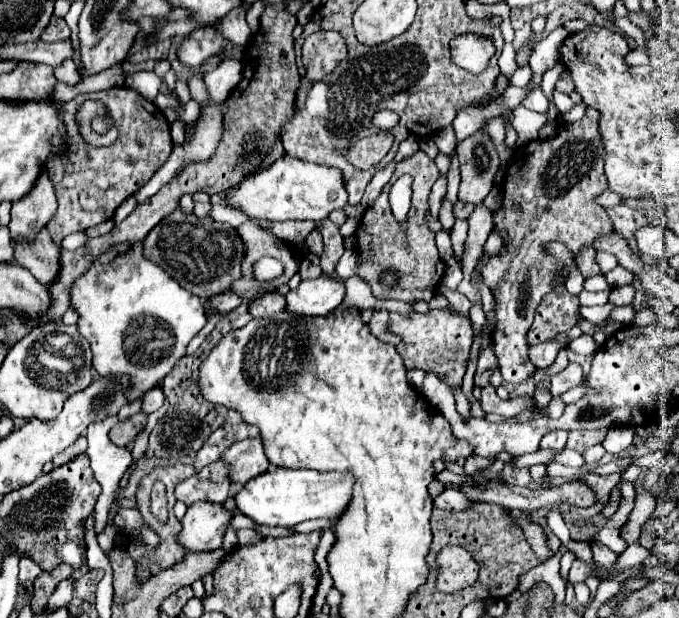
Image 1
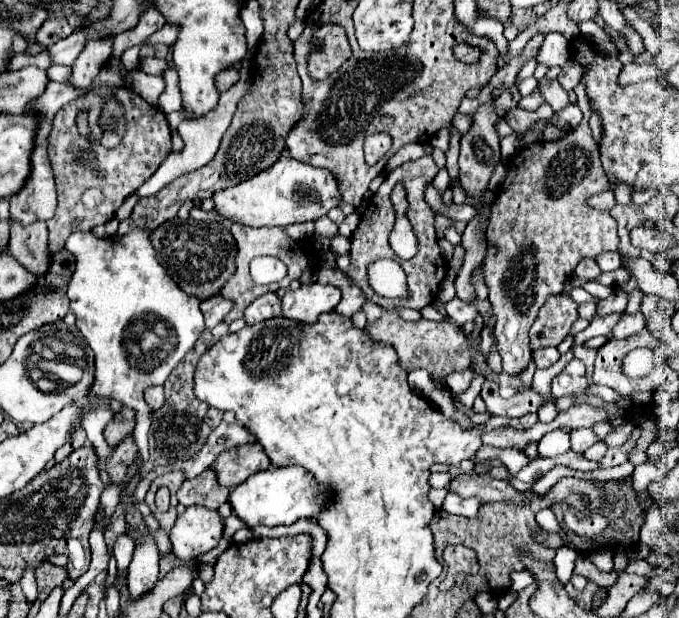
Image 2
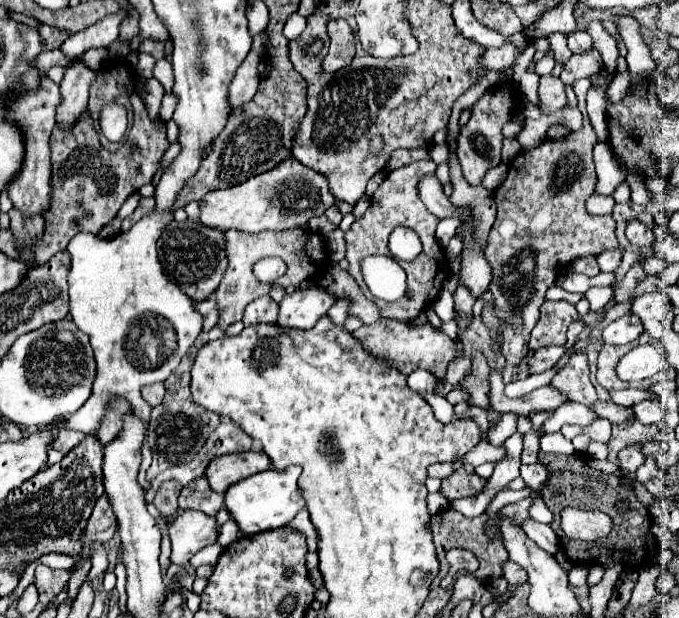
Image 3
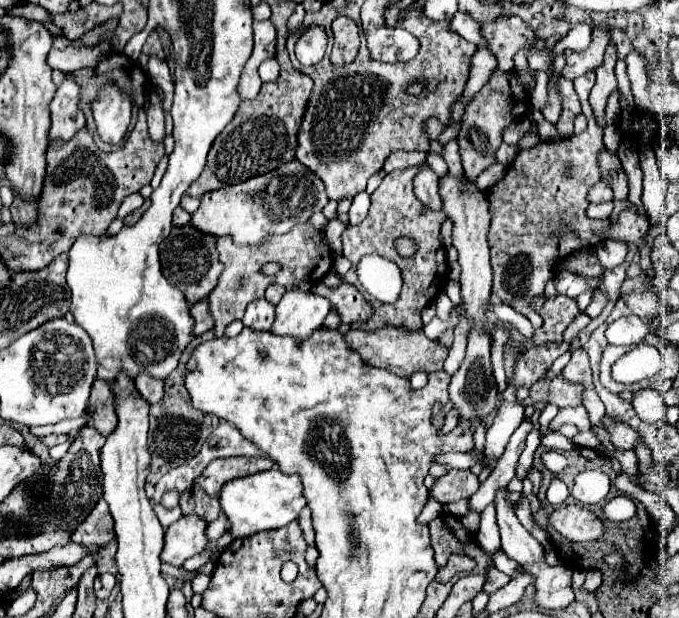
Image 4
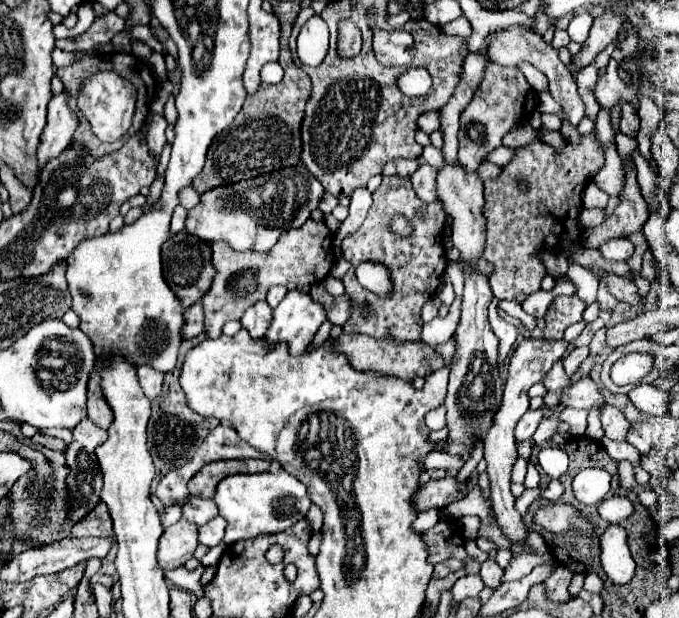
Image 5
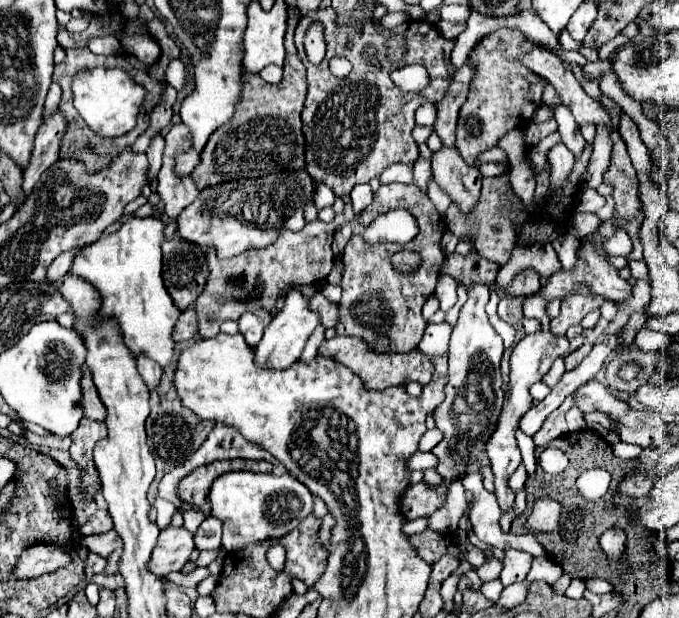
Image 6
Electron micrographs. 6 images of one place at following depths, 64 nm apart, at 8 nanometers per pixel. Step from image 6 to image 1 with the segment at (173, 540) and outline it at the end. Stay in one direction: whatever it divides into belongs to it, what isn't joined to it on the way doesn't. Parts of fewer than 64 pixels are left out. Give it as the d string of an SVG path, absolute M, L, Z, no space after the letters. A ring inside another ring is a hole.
M196 502L180 520L182 530L178 532L176 540L186 554L218 550L222 546L222 536L230 524L230 518L232 512L224 510L222 504Z

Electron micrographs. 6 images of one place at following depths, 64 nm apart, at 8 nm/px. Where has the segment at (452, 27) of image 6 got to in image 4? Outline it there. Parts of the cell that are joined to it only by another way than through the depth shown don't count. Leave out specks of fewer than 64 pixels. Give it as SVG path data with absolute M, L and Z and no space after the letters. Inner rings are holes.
M456 12L456 16L450 20L450 26L448 26L452 32L456 32L456 34L460 34L462 38L466 38L468 42L472 42L472 34L476 34L476 44L478 46L486 46L486 42L484 42L484 38L482 38L482 34L480 34L480 26L478 26L478 22L476 20L472 20L468 14L464 14L464 12Z

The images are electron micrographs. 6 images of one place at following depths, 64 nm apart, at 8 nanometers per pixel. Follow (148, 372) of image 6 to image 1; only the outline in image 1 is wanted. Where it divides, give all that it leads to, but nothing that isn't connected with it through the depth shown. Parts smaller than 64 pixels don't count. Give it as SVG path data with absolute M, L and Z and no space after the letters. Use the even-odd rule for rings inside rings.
M152 388L152 390L148 390L148 392L144 394L144 406L142 406L142 412L144 412L144 414L156 412L162 404L164 404L162 388Z

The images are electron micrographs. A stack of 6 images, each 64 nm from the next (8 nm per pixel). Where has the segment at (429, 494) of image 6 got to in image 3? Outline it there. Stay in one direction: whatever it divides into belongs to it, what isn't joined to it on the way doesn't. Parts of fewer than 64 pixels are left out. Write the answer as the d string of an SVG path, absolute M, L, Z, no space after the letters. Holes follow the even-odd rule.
M456 468L450 476L442 478L442 486L440 486L440 494L446 500L456 500L456 498L468 498L474 496L476 492L480 492L480 488L484 488L484 478L480 478L478 474L470 474L464 468Z

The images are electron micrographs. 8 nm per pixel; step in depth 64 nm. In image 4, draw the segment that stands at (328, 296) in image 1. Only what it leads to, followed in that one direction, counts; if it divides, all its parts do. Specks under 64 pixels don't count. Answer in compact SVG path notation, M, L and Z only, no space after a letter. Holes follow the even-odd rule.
M300 288L288 290L276 306L276 320L270 332L276 336L290 336L302 344L322 326L328 312L330 302L324 296L302 292Z

